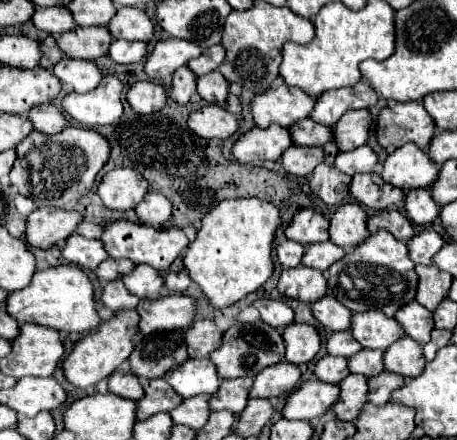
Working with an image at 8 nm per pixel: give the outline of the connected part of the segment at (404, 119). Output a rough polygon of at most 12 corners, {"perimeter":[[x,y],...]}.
{"perimeter":[[420,101],[384,107],[376,141],[386,151],[406,143],[426,149],[434,123]]}

